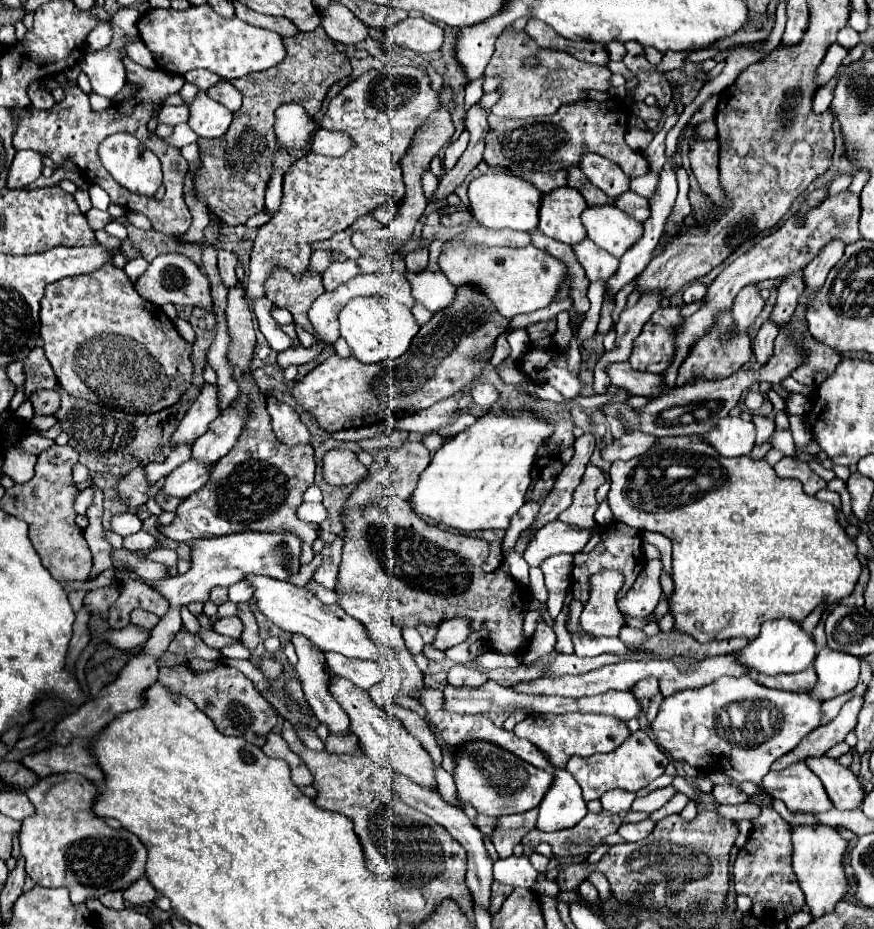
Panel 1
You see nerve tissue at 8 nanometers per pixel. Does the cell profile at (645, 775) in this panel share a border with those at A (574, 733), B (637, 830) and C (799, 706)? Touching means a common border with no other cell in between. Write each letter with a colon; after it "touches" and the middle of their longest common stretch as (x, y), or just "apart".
A: touches (598, 752)
B: apart
C: touches (659, 746)

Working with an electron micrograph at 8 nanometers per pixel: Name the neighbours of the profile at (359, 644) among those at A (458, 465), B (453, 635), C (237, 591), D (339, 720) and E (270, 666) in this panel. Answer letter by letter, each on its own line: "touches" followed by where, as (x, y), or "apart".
A: apart
B: apart
C: touches (252, 588)
D: touches (310, 641)
E: apart

